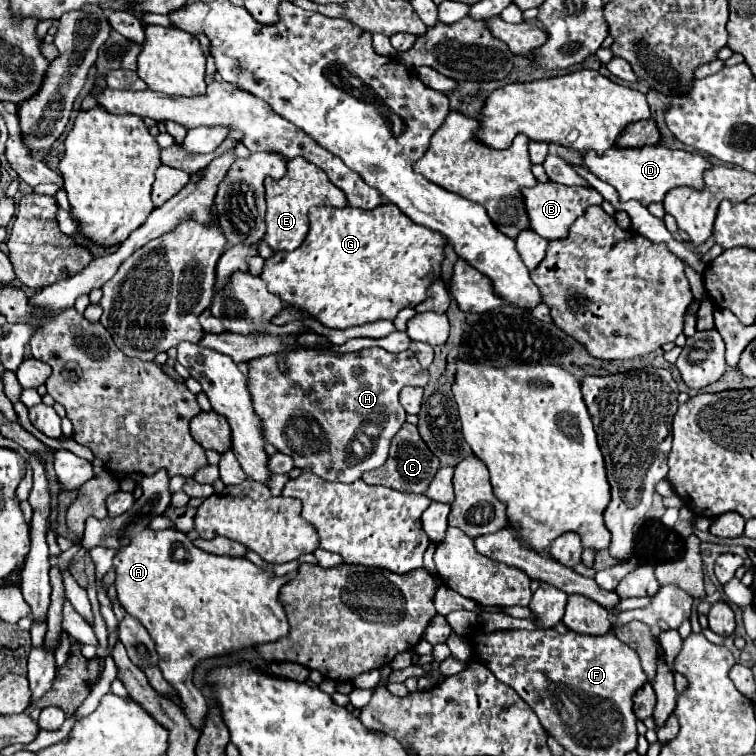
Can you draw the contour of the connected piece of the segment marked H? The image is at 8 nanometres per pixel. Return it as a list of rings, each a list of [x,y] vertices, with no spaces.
[[[364,348],[358,352],[332,352],[332,350],[300,350],[290,352],[282,362],[276,356],[252,360],[248,366],[248,390],[256,414],[264,420],[266,440],[280,452],[294,458],[302,470],[314,472],[324,480],[352,482],[362,478],[364,472],[374,470],[388,458],[388,446],[394,432],[406,422],[406,412],[398,402],[398,392],[404,386],[426,386],[428,370],[424,370],[410,350],[392,354],[384,348]]]

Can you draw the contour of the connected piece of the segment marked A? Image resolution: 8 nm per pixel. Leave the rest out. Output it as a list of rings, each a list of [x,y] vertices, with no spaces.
[[[176,528],[166,530],[142,530],[138,536],[130,540],[128,546],[116,550],[114,556],[116,570],[116,590],[118,600],[126,608],[130,616],[142,622],[152,640],[156,642],[156,650],[160,656],[158,668],[164,674],[164,680],[180,694],[182,710],[188,722],[200,732],[206,716],[208,702],[202,692],[192,684],[194,666],[208,656],[220,656],[230,650],[240,650],[246,646],[272,642],[288,634],[288,620],[282,604],[278,602],[278,590],[282,584],[290,580],[274,576],[268,568],[258,568],[248,558],[232,558],[232,556],[214,556],[194,546],[194,542]]]

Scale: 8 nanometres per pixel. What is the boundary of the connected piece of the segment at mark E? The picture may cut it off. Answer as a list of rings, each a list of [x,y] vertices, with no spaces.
[[[296,156],[288,162],[288,170],[280,180],[268,178],[266,180],[266,234],[264,240],[268,246],[278,250],[296,250],[308,232],[308,210],[312,206],[336,206],[344,208],[348,206],[348,200],[340,188],[336,188],[328,176],[316,168],[312,162]]]

